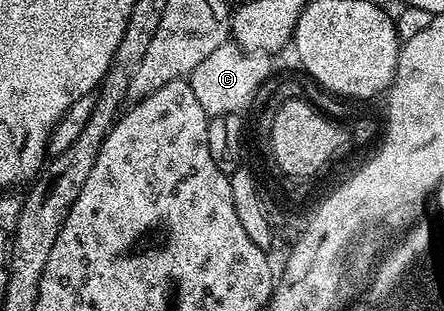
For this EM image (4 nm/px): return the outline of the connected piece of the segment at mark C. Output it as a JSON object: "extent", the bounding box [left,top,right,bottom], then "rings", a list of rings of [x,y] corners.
{"extent":[190,43,272,118],"rings":[[[235,43],[218,47],[209,57],[202,59],[198,67],[190,74],[190,84],[198,103],[202,103],[202,111],[208,113],[209,118],[231,113],[243,114],[255,97],[255,92],[272,73],[272,65],[267,56],[262,53],[249,53]]]}

